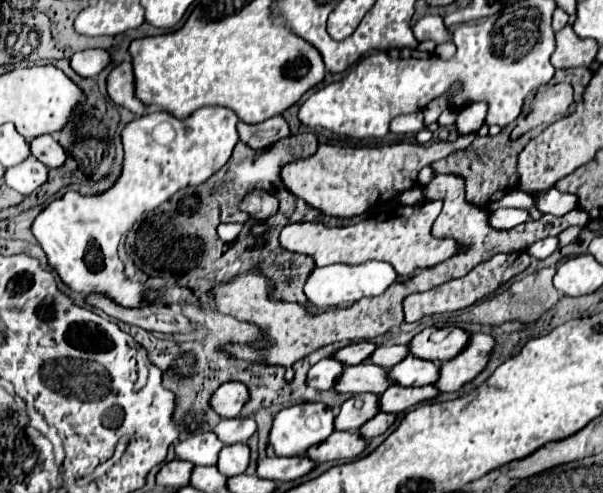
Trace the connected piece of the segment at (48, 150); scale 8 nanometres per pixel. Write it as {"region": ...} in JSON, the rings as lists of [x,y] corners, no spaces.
{"region":[[[39,135],[29,141],[31,155],[35,155],[47,167],[59,167],[65,161],[63,147],[55,141],[53,135]]]}

